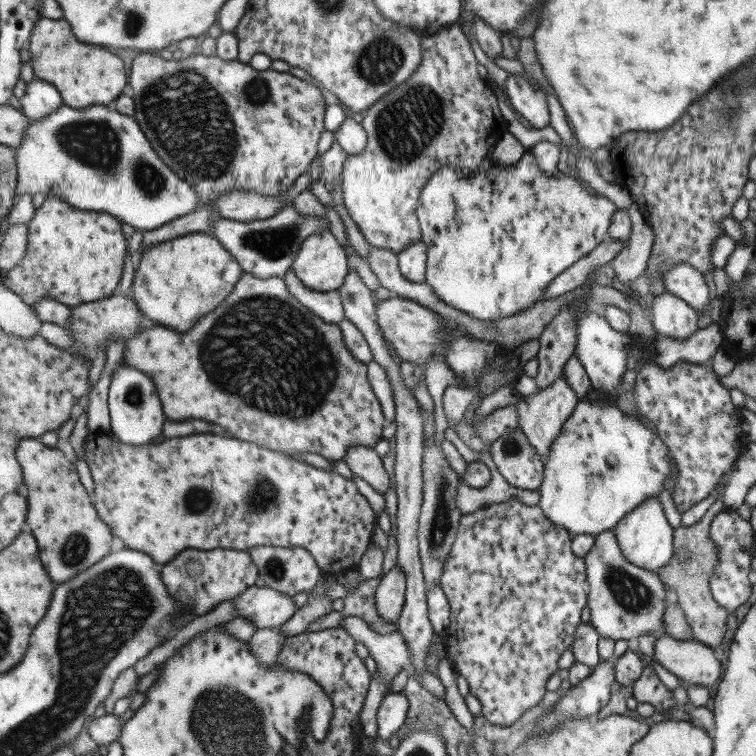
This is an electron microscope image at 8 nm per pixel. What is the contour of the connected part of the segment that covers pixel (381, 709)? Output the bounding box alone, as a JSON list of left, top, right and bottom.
[375,691,407,744]

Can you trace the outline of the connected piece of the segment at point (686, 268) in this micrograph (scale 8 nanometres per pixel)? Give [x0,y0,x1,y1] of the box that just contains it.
[660,263,709,310]

